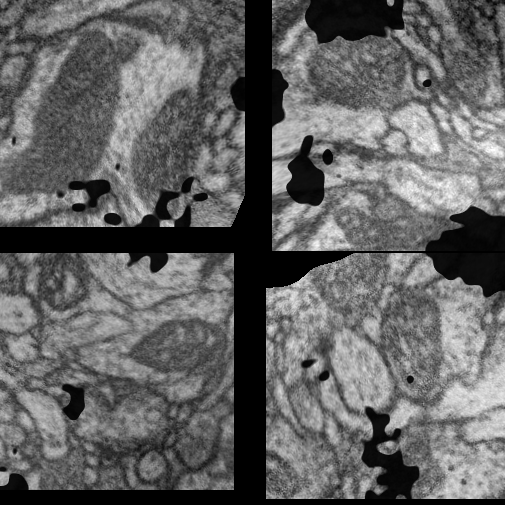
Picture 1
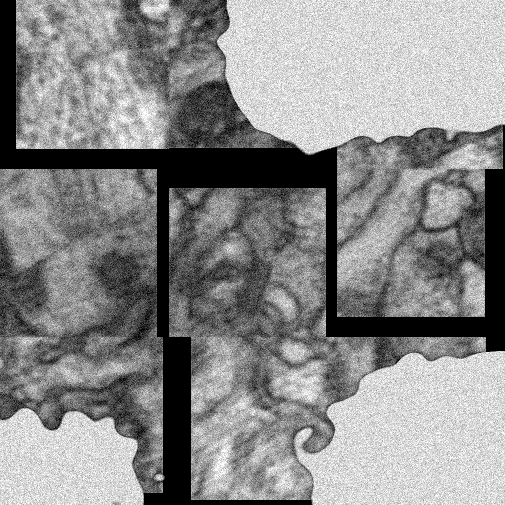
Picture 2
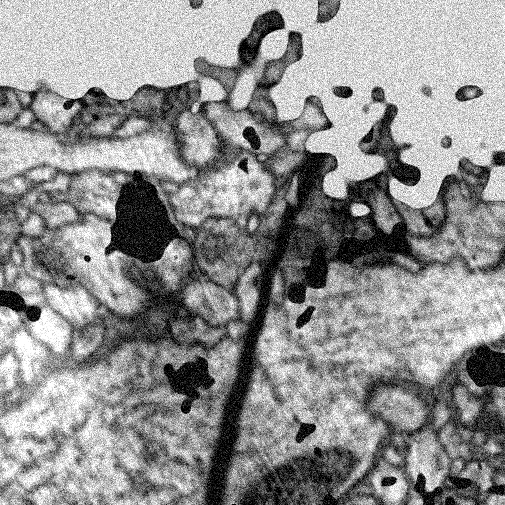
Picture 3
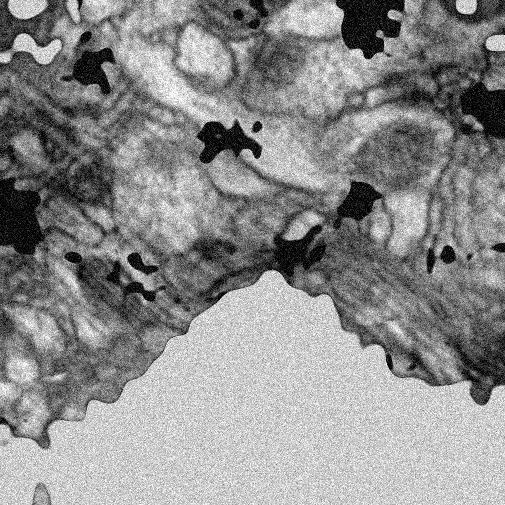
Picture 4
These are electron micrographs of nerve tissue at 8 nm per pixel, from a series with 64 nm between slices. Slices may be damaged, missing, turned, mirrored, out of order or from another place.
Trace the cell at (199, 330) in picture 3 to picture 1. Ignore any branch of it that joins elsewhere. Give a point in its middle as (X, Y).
(12, 73)

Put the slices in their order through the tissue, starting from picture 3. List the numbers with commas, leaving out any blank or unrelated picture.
3, 2, 4, 1

